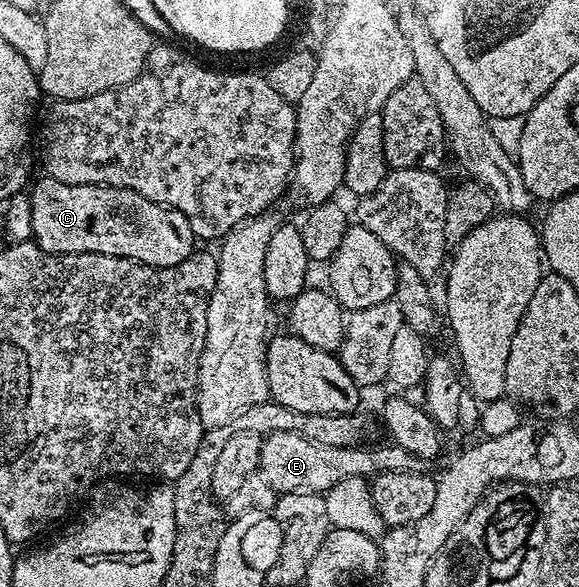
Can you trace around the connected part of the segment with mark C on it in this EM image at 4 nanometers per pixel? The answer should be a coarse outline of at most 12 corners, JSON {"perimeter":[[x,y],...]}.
{"perimeter":[[30,188],[47,252],[178,266],[198,238],[134,190]]}

